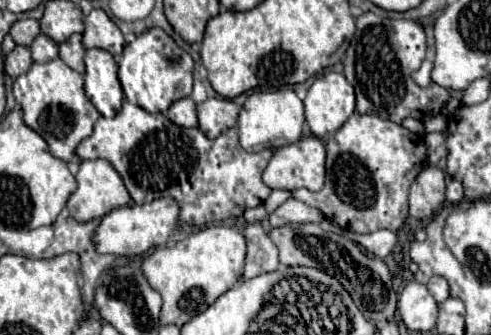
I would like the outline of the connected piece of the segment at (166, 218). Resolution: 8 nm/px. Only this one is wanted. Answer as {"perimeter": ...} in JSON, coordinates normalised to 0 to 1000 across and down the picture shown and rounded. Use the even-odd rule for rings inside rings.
{"perimeter":[[[348,588],[316,594],[291,612],[255,612],[234,618],[218,642],[206,648],[202,672],[189,696],[189,731],[202,755],[226,755],[226,761],[287,761],[308,737],[332,731],[348,701],[356,701],[365,684],[365,618],[360,600]]]}

